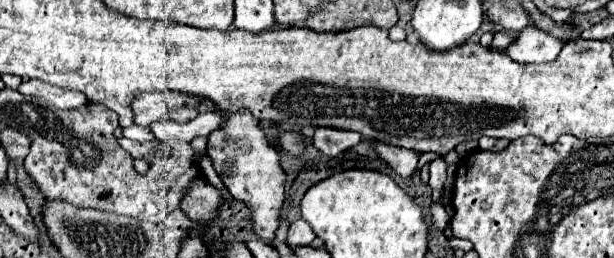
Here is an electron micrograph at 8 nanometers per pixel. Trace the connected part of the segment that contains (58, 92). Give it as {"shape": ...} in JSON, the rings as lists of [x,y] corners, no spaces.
{"shape":[[[25,80],[25,82],[21,82],[21,86],[17,90],[21,94],[43,96],[43,98],[47,98],[47,102],[51,102],[51,104],[63,108],[63,110],[79,108],[87,102],[83,92],[75,92],[75,90],[69,90],[69,88],[59,88],[59,86],[53,86],[49,82],[43,82],[43,80]]]}

